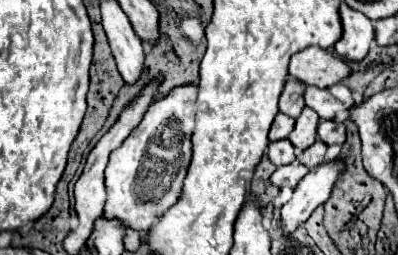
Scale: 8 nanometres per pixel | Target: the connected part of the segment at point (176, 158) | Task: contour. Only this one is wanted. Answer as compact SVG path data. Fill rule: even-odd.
M178 86L166 98L150 104L142 122L134 128L130 138L114 150L110 156L110 164L106 168L106 192L108 200L104 204L104 214L108 220L118 220L122 228L132 228L138 232L148 232L152 224L158 220L158 214L166 212L182 194L182 180L190 166L190 134L194 128L196 116L196 86Z

